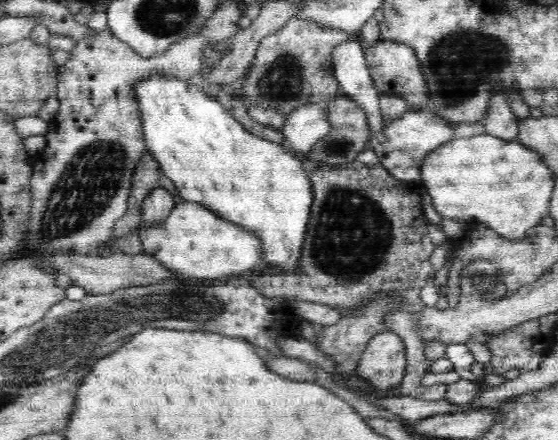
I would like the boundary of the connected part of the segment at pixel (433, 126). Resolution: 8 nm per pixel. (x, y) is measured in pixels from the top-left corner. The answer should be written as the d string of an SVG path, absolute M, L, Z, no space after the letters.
M408 109L400 118L385 121L385 129L371 139L371 147L377 154L379 163L393 176L401 181L414 181L421 177L420 162L426 154L438 146L453 140L455 128L441 123L438 117L427 111Z

